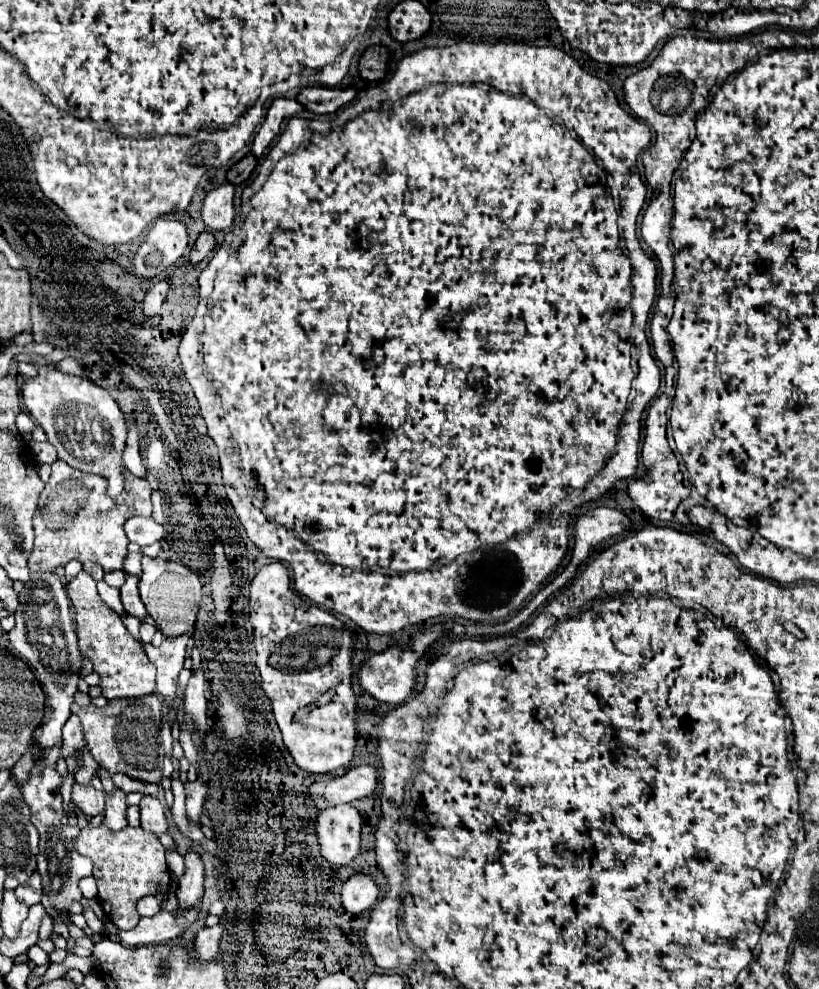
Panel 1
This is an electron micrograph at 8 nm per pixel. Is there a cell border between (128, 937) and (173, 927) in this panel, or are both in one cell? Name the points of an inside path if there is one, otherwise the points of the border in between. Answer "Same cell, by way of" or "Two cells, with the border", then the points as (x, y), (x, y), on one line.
Same cell, by way of (151, 932)

